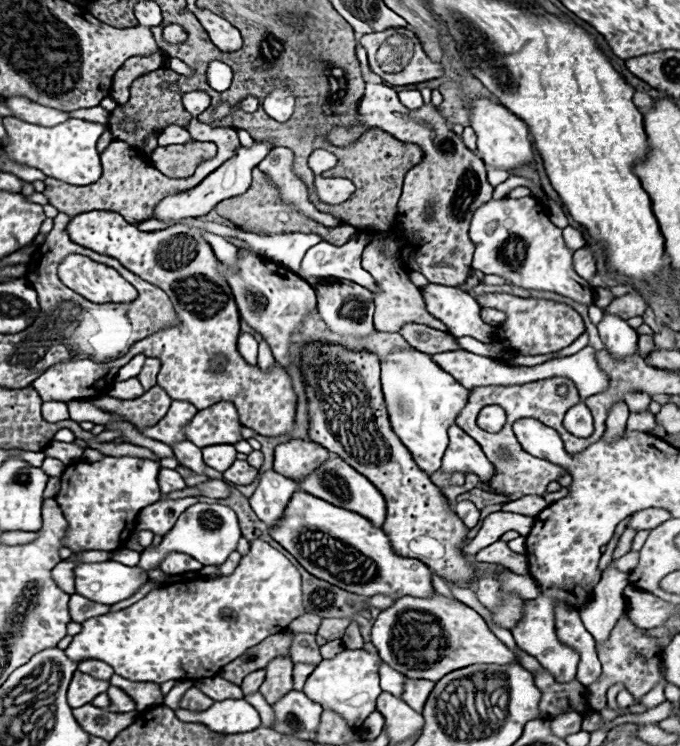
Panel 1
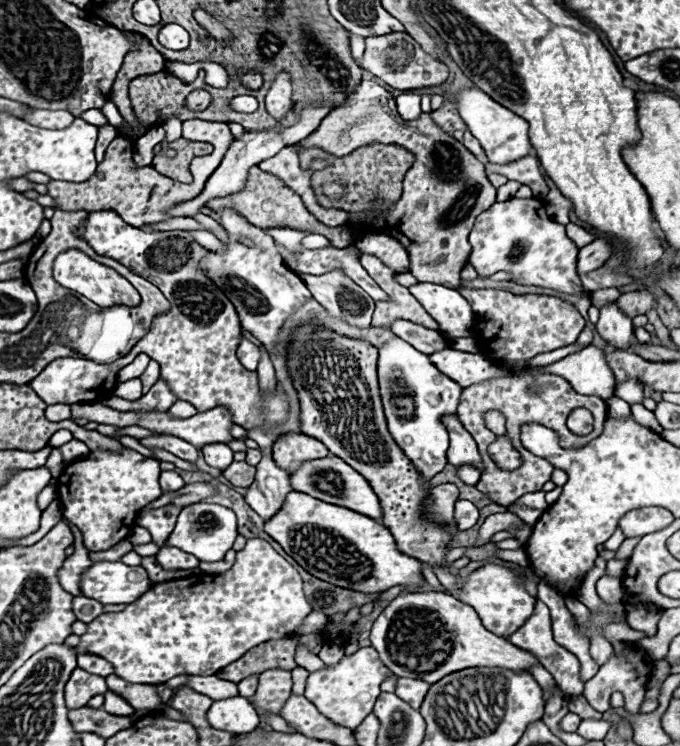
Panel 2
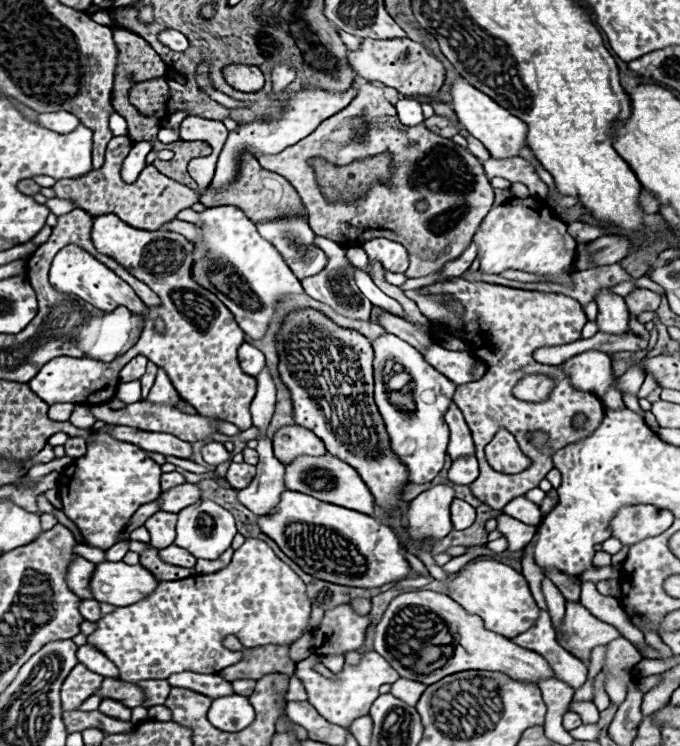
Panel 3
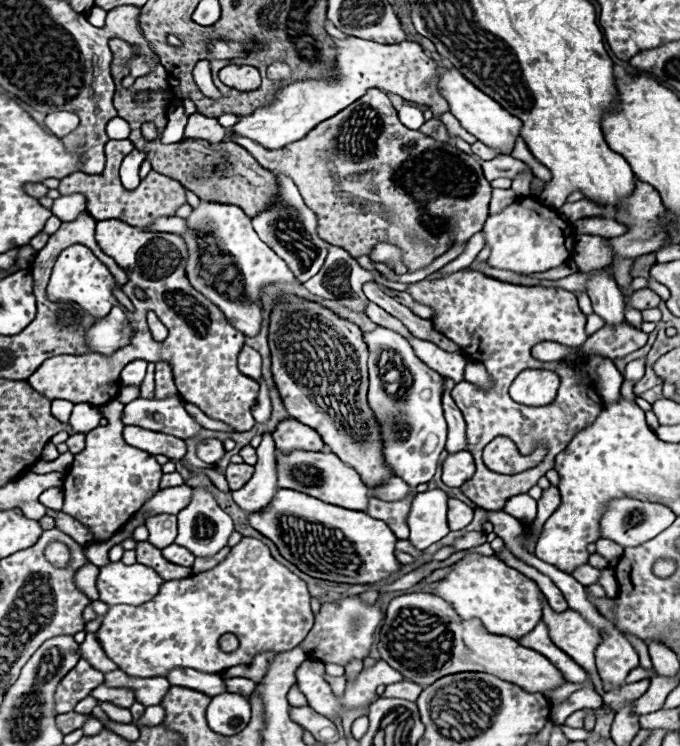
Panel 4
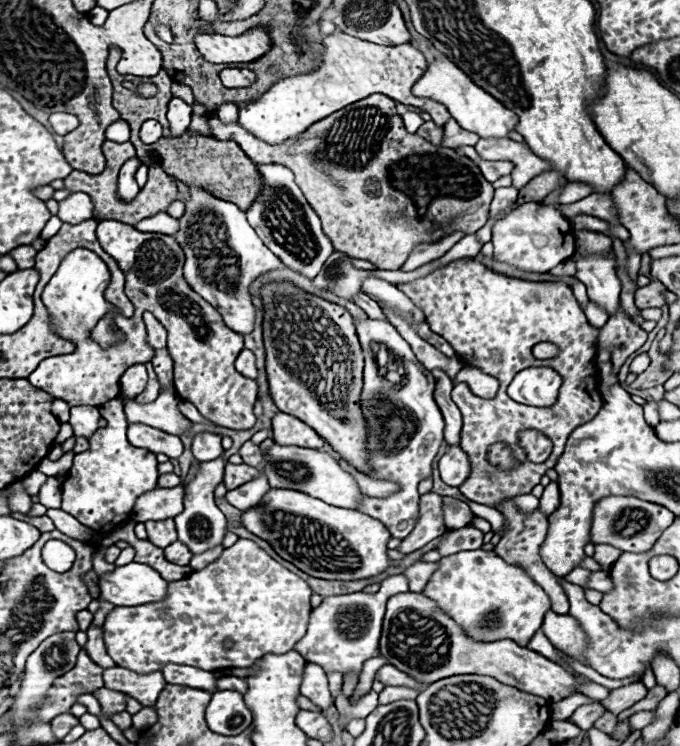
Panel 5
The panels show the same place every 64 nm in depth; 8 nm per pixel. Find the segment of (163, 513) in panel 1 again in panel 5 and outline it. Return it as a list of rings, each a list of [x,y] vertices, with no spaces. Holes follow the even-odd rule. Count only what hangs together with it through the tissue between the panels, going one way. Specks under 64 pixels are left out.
[[[166,518],[164,522],[144,522],[148,530],[148,542],[152,542],[158,548],[170,546],[176,542],[176,526],[172,518]]]

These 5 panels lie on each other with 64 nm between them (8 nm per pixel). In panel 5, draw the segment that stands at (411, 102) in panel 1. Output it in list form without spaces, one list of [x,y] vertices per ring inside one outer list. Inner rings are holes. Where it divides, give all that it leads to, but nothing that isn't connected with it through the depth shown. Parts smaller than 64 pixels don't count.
[[[408,110],[408,112],[404,112],[402,114],[402,120],[404,120],[404,126],[406,126],[406,130],[410,132],[410,134],[414,134],[420,126],[422,126],[422,118],[420,118],[420,114],[418,112],[412,112],[412,110]]]

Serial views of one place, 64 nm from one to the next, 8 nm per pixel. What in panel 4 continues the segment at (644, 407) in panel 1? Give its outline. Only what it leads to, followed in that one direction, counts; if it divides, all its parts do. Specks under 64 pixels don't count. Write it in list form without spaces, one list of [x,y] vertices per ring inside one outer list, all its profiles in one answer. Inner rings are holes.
[[[644,358],[640,360],[634,360],[634,362],[628,362],[626,370],[624,370],[624,380],[630,380],[632,384],[636,384],[642,376],[644,376]]]

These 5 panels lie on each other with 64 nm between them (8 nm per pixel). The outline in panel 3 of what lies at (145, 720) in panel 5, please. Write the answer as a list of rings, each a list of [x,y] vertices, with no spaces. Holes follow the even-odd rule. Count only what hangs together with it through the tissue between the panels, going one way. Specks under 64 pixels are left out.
[[[156,705],[148,709],[148,718],[156,721],[170,721],[172,712],[165,705]]]

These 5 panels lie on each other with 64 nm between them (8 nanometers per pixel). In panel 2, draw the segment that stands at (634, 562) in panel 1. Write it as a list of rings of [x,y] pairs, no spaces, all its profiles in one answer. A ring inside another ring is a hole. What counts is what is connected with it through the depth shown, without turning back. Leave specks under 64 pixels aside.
[[[624,558],[624,560],[608,560],[606,574],[608,574],[608,576],[622,576],[628,562],[630,562],[630,558]]]

